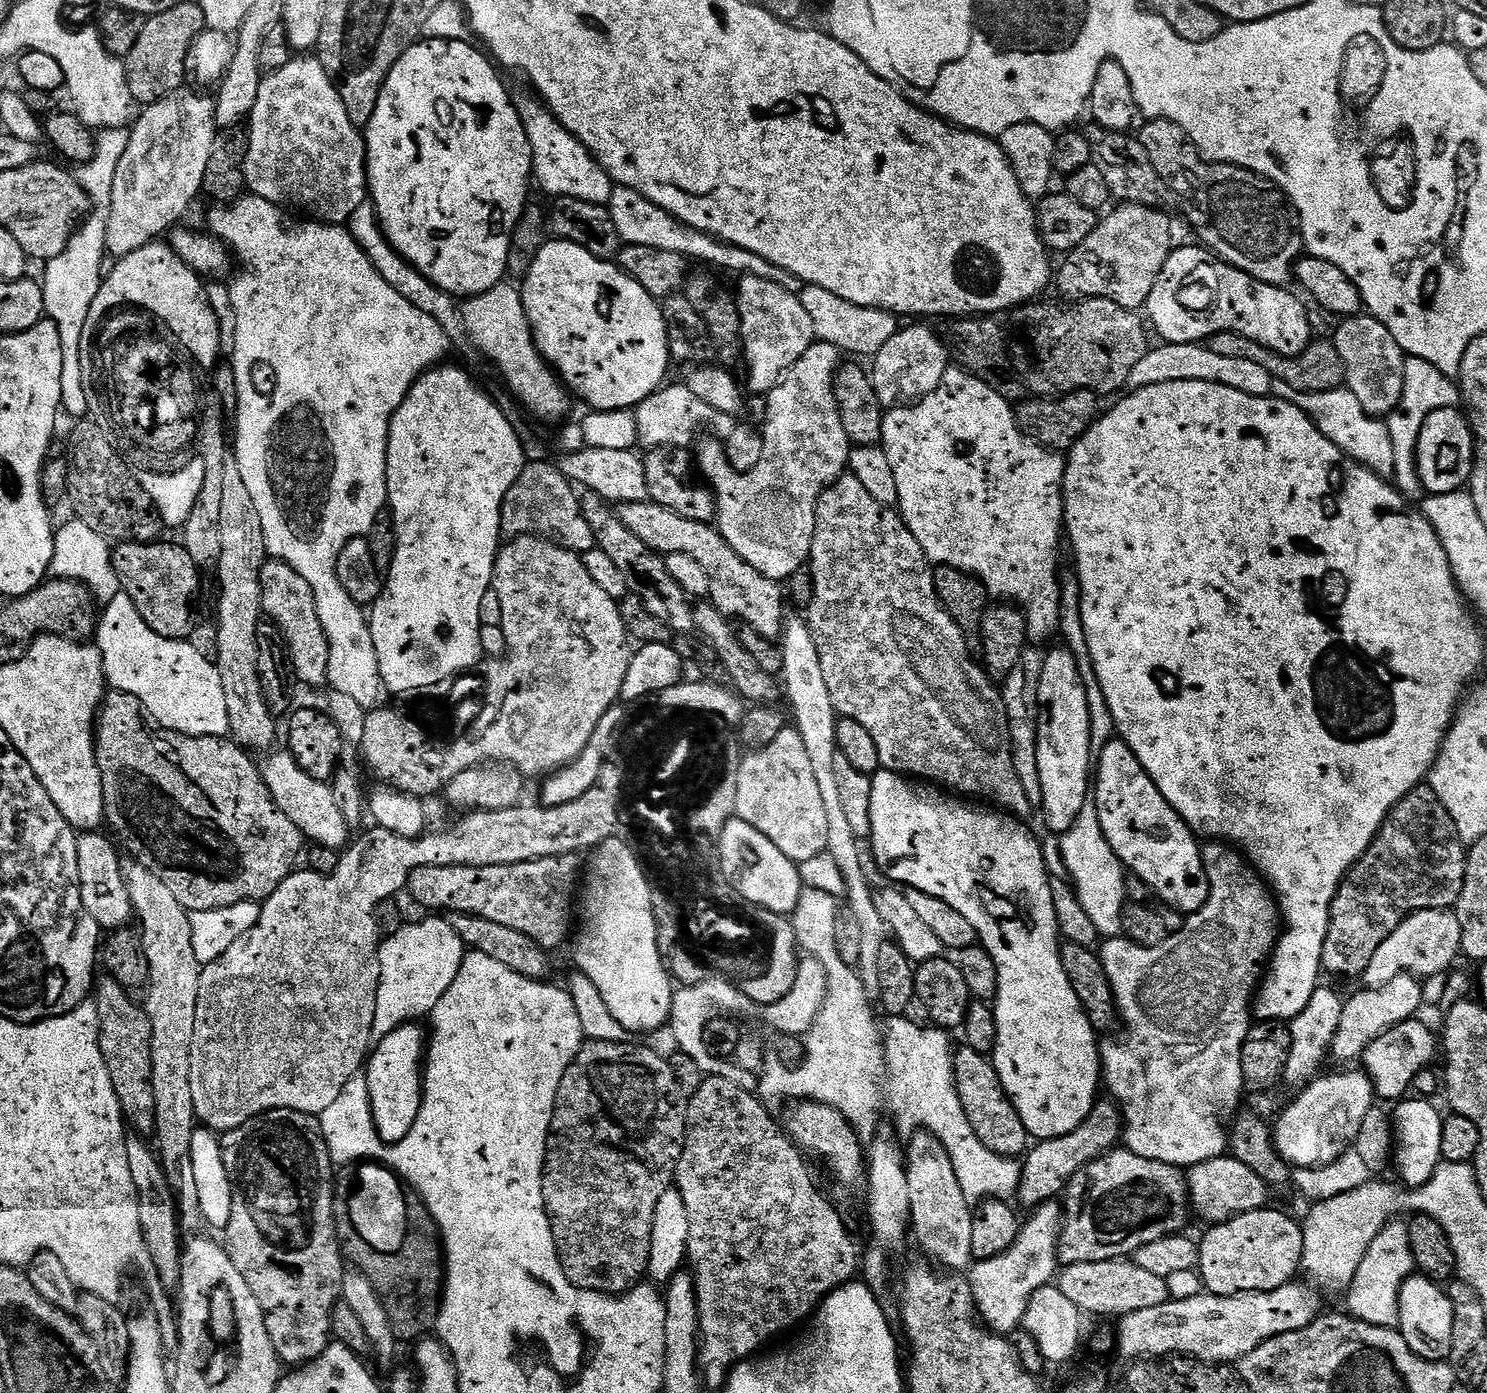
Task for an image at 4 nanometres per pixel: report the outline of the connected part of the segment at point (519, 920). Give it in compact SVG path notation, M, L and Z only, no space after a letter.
M573 854L510 866L418 866L410 874L406 892L422 907L429 908L429 913L457 912L487 918L498 922L498 926L510 926L510 930L526 934L542 949L553 950L567 936L569 939L574 924L574 901L582 876L580 860L579 855Z

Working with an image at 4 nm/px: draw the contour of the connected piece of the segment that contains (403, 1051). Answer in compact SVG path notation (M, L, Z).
M409 1022L393 1032L371 1049L366 1061L366 1091L372 1104L372 1117L376 1132L385 1144L397 1144L414 1130L422 1099L422 1061L426 1056L426 1036L420 1024Z

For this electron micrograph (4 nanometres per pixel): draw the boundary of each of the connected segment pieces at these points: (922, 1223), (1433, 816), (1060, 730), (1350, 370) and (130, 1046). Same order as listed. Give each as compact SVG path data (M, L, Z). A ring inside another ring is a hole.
M917 1130L907 1137L906 1182L910 1186L910 1225L911 1235L918 1243L933 1265L952 1274L964 1274L971 1269L974 1261L970 1250L970 1233L973 1205L962 1194L958 1174L946 1146L934 1138L934 1134Z
M1431 786L1410 790L1406 798L1393 806L1372 845L1338 886L1328 915L1328 937L1322 954L1323 971L1332 976L1363 977L1366 966L1370 966L1370 958L1374 958L1374 950L1378 950L1378 946L1382 946L1382 942L1386 942L1386 938L1390 938L1390 934L1394 934L1394 930L1398 930L1398 926L1413 912L1431 908L1455 909L1462 894L1465 874L1466 844L1454 826L1454 818L1450 818L1446 806L1442 806Z
M1059 646L1044 657L1042 678L1038 686L1040 703L1040 725L1038 726L1038 774L1042 778L1042 811L1048 823L1047 831L1052 834L1063 834L1074 826L1078 814L1082 814L1083 802L1090 789L1090 773L1094 760L1090 756L1090 707L1086 702L1086 686L1082 686L1082 674L1078 674L1078 662L1067 646Z
M1346 316L1337 324L1340 325L1337 326L1336 333L1331 333L1330 339L1342 358L1347 390L1358 398L1366 415L1375 418L1388 417L1398 406L1404 389L1406 354L1402 346L1394 342L1394 334L1390 334L1390 330L1386 330L1386 326L1373 316Z
M104 974L95 981L94 1003L100 1023L100 1049L102 1058L106 1058L106 1070L110 1070L110 1082L114 1082L114 1094L118 1094L118 1102L131 1131L148 1138L156 1131L150 1062L152 1031L147 1011L132 1000L135 1000L133 993L127 992L112 976Z

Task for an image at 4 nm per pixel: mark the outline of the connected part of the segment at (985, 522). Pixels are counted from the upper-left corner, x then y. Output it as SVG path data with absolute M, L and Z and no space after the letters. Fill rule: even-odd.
M959 366L949 367L948 373L942 378L942 382L938 386L938 390L934 390L934 394L930 394L926 398L917 400L915 404L907 408L889 408L882 416L882 447L886 458L890 458L890 466L894 470L894 479L898 486L898 511L903 516L906 526L910 530L910 534L914 534L914 538L918 538L918 546L922 546L925 557L933 565L943 566L945 568L957 568L963 572L967 572L969 576L975 576L980 580L988 590L989 597L999 598L1004 602L1015 602L1022 609L1026 622L1028 623L1028 635L1033 641L1044 640L1047 636L1056 636L1060 627L1060 577L1061 573L1056 572L1056 567L1060 564L1060 540L1062 544L1062 533L1064 532L1064 465L1066 463L1063 455L1057 454L1047 448L1043 448L1036 441L1031 440L1028 435L1022 431L1016 424L1016 413L1013 405L1009 401L1004 400L994 390L990 390L990 386L986 386L986 382L982 382L978 378L974 378L969 372L964 371Z

